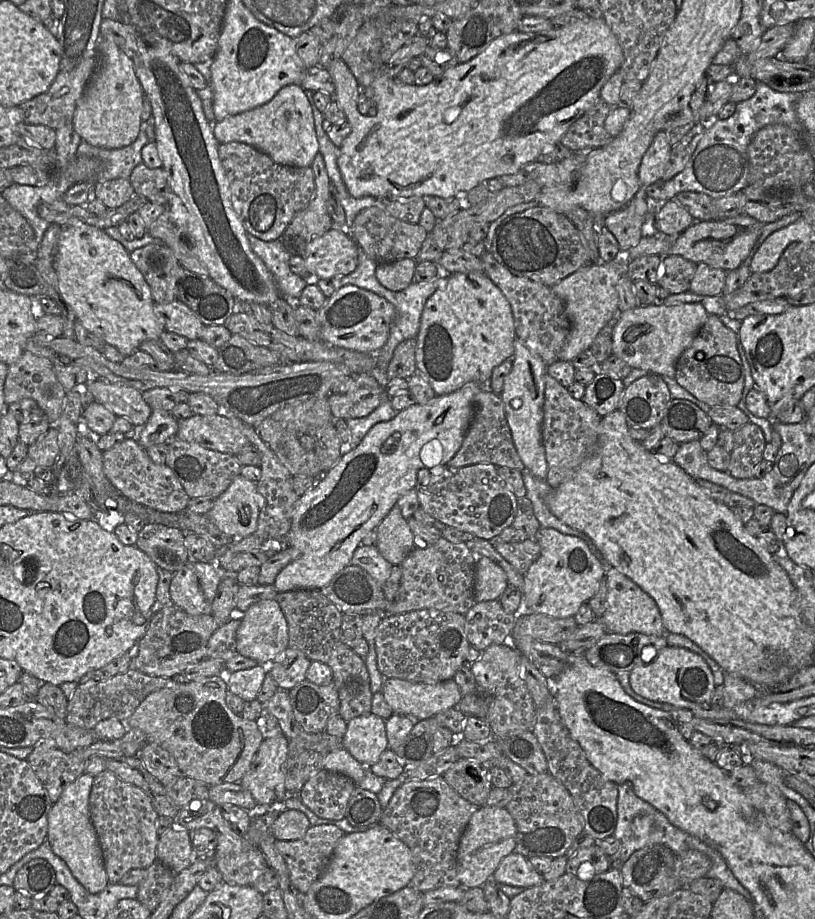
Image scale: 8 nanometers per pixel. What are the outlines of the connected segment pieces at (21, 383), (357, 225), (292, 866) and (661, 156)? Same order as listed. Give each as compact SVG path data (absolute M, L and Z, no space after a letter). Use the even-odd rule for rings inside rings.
M25 350L21 357L9 366L4 385L5 402L8 405L22 399L33 399L53 424L62 414L66 394L56 377L53 363L46 357L37 356Z
M380 204L358 213L349 232L365 254L377 264L391 263L407 258L415 259L428 237L428 233L422 226L404 222L390 215Z
M331 824L310 826L302 839L277 840L275 847L283 856L294 886L306 893L329 864L338 841L345 835Z
M669 131L658 132L642 157L638 176L644 187L662 179L670 159Z

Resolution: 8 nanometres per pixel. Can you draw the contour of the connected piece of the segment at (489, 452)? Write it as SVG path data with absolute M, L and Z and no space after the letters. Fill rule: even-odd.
M493 391L482 392L475 397L474 414L461 447L446 465L458 468L479 463L490 463L496 467L508 467L521 472L525 468L512 440L504 403L500 395Z

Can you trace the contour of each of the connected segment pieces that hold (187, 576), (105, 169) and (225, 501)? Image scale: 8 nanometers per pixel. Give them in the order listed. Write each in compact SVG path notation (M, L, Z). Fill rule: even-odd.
M190 561L174 573L170 596L172 603L187 614L211 614L211 603L205 598L194 563Z
M154 118L142 121L137 139L128 146L119 149L94 147L83 141L78 146L76 156L95 158L102 163L98 181L118 178L130 179L133 169L143 162L142 149L149 142L155 142Z
M239 475L205 515L224 534L244 538L256 532L261 508L257 484Z

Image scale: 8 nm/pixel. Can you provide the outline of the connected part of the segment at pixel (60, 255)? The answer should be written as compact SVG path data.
M91 225L61 228L54 268L59 290L81 324L125 356L146 340L160 339L165 329L155 313L150 287L126 248Z

